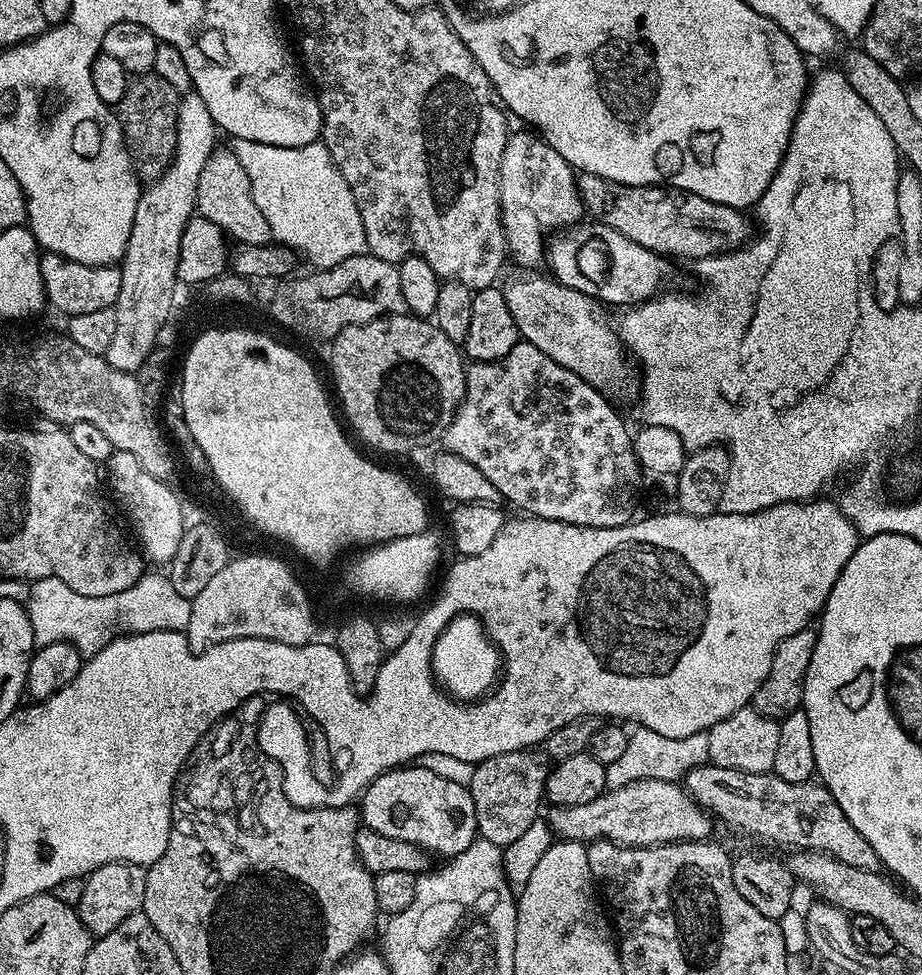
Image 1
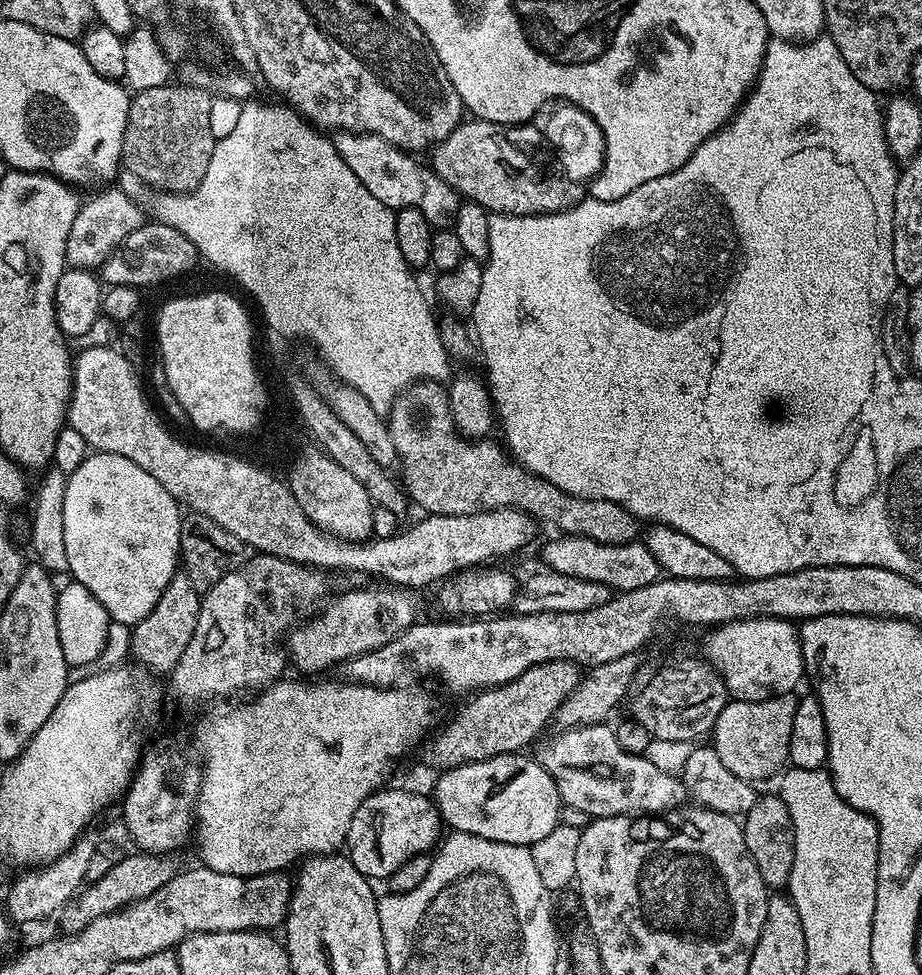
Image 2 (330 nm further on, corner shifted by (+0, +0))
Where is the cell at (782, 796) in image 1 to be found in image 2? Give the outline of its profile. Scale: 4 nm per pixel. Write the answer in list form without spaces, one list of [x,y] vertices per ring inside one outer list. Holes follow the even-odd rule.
[[[607,723],[581,724],[564,728],[561,733],[538,753],[540,765],[554,778],[554,786],[558,786],[561,805],[569,804],[574,811],[585,812],[588,818],[599,818],[667,814],[685,803],[683,779],[659,769],[646,755],[635,756],[622,750],[615,727]]]

